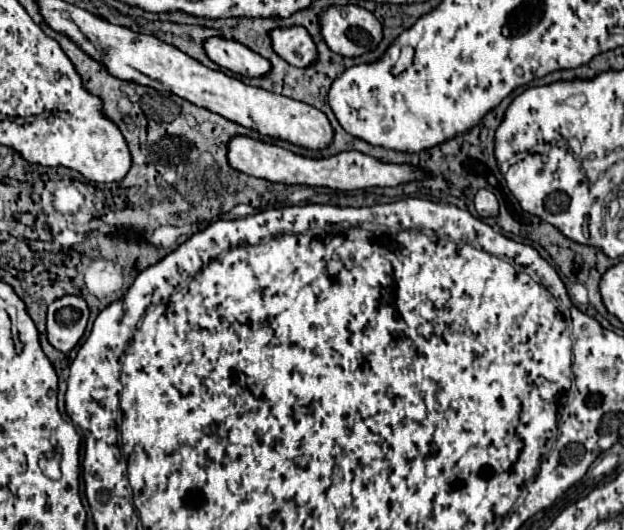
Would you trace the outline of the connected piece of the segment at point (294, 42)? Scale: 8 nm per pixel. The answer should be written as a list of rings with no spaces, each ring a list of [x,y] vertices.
[[[275,27],[271,29],[271,47],[293,67],[309,67],[317,57],[313,39],[305,27]]]

